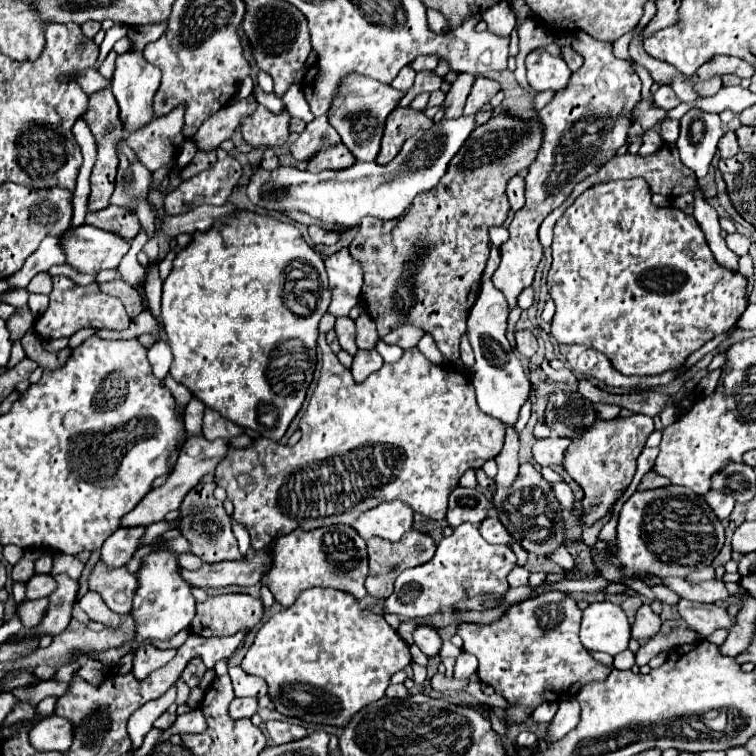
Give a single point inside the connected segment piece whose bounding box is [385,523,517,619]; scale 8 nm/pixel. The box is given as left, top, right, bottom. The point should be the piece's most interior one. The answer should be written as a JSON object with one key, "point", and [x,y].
{"point":[464,566]}

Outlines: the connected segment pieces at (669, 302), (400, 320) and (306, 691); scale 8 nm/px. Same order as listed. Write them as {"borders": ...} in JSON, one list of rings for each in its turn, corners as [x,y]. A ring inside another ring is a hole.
{"borders":[[[[637,177],[637,179],[629,179],[629,181],[607,181],[607,183],[593,185],[591,189],[581,193],[571,207],[567,207],[563,217],[555,223],[553,231],[555,231],[553,245],[551,245],[553,263],[547,273],[547,289],[549,289],[551,299],[557,305],[557,311],[551,321],[551,335],[557,339],[557,343],[579,343],[579,345],[601,351],[603,355],[607,355],[611,365],[623,375],[657,375],[657,373],[681,367],[683,361],[693,351],[701,349],[715,335],[729,331],[739,321],[739,317],[743,315],[743,311],[747,307],[747,279],[741,273],[729,271],[715,261],[715,257],[705,241],[705,235],[693,215],[687,215],[677,207],[653,205],[651,191],[649,191],[649,185],[645,179]]],[[[503,109],[487,123],[475,127],[459,153],[451,159],[447,173],[443,175],[439,185],[431,191],[419,193],[407,213],[403,213],[395,221],[381,221],[375,217],[367,217],[361,221],[359,231],[349,245],[349,251],[355,259],[361,261],[365,273],[361,297],[367,313],[375,319],[379,337],[385,337],[401,325],[415,325],[435,339],[437,349],[443,353],[445,359],[459,359],[459,341],[465,333],[465,321],[469,309],[475,303],[475,295],[479,293],[479,279],[489,257],[487,229],[491,225],[503,225],[503,221],[507,219],[509,201],[505,195],[505,185],[511,177],[527,169],[535,161],[541,143],[543,125],[539,123],[539,117],[525,121]]],[[[311,587],[309,591],[303,591],[291,607],[281,609],[261,625],[241,667],[247,673],[259,675],[267,681],[269,697],[279,713],[287,717],[299,717],[309,723],[345,727],[359,709],[381,699],[389,687],[389,677],[405,669],[409,663],[409,643],[399,637],[397,629],[393,629],[383,615],[365,609],[353,595],[345,591]]]]}

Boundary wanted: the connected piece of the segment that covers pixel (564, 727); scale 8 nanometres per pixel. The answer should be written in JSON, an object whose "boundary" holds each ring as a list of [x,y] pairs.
{"boundary":[[[575,699],[563,701],[559,705],[557,715],[553,717],[553,721],[547,727],[547,741],[553,743],[553,741],[563,739],[577,723],[579,723],[579,703]]]}

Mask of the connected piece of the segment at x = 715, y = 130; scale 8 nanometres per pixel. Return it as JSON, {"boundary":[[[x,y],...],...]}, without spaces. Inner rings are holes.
{"boundary":[[[691,109],[681,117],[681,133],[675,145],[683,165],[687,165],[699,179],[707,175],[721,137],[723,127],[717,113]]]}

